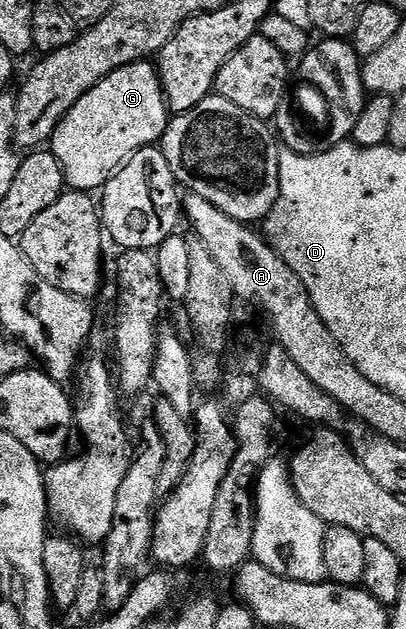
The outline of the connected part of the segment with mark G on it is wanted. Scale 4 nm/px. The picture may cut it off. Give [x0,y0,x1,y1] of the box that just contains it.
[50,60,170,191]

